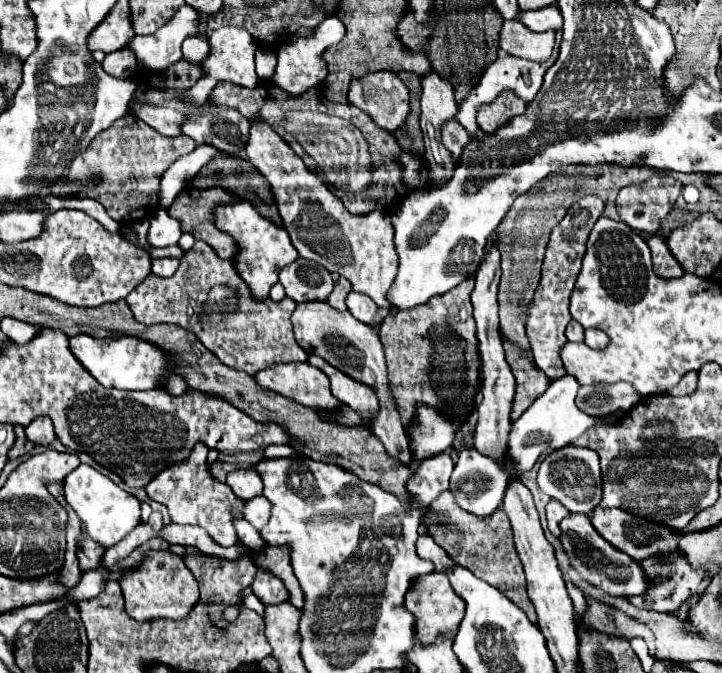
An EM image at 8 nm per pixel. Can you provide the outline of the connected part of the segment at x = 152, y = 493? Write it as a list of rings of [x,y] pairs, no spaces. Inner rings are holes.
[[[198,442],[186,462],[168,466],[144,490],[146,490],[150,500],[160,502],[168,508],[170,520],[174,524],[202,526],[202,528],[208,530],[208,534],[220,546],[236,546],[238,536],[236,536],[236,530],[234,530],[234,524],[232,524],[230,510],[232,508],[244,508],[244,500],[236,498],[228,484],[222,484],[214,476],[210,476],[208,468],[206,468],[206,454],[208,454],[208,448]]]

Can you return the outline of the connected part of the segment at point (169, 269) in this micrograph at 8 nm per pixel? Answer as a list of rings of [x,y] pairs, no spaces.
[[[158,258],[152,262],[152,274],[158,276],[172,276],[178,268],[178,258]]]

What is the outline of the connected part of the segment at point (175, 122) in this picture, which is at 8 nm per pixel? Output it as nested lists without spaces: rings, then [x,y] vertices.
[[[142,106],[134,116],[146,122],[150,128],[160,132],[162,136],[178,136],[182,114],[172,108],[156,108],[156,106]]]

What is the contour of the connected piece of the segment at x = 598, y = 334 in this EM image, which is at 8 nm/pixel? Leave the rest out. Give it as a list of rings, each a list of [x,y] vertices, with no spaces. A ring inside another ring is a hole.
[[[588,328],[584,344],[594,348],[594,350],[602,350],[608,344],[608,336],[602,330],[598,330],[598,328]]]

